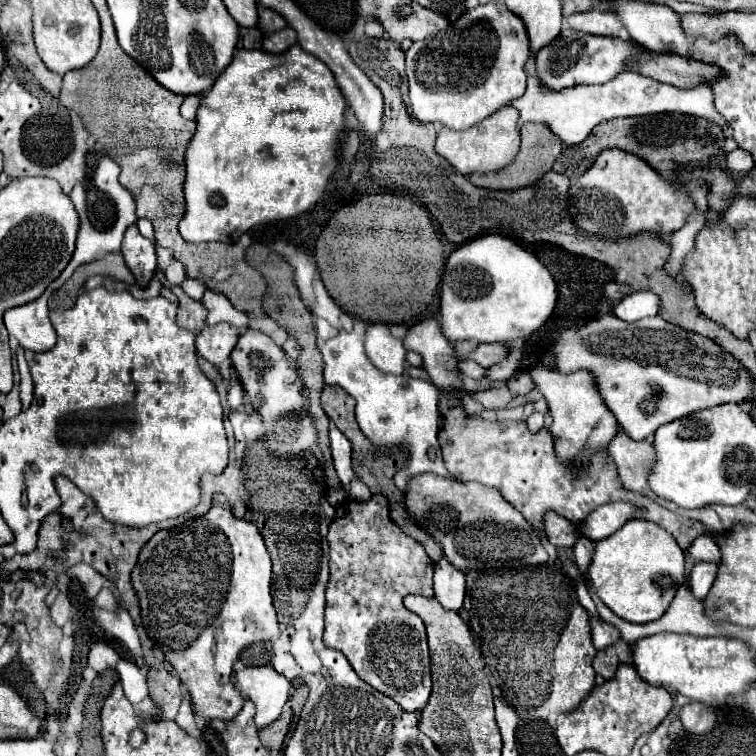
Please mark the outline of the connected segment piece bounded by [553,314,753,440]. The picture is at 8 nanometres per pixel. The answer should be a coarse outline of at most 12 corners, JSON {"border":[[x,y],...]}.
{"border":[[661,316],[565,330],[559,372],[593,372],[633,440],[753,376]]}

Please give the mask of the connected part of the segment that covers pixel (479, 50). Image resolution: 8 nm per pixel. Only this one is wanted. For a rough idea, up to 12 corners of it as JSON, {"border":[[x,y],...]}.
{"border":[[499,4],[405,54],[413,116],[467,130],[523,96],[529,40]]}

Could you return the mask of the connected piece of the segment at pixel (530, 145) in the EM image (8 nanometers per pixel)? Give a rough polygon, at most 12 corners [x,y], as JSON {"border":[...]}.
{"border":[[545,124],[521,126],[521,152],[493,174],[471,174],[475,186],[521,190],[535,184],[561,152]]}

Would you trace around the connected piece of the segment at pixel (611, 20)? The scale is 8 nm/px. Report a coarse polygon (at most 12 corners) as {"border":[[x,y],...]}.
{"border":[[609,10],[569,16],[577,32],[615,36],[621,24]]}

